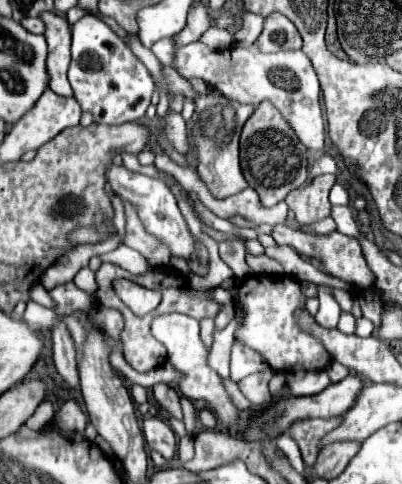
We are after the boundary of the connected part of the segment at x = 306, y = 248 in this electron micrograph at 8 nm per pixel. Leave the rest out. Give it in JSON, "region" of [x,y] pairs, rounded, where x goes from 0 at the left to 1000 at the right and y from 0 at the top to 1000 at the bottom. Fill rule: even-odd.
{"region":[[[682,467],[677,471],[677,492],[692,500],[692,504],[716,504],[726,512],[736,512],[751,529],[766,529],[766,533],[791,533],[811,562],[831,574],[846,574],[856,579],[861,587],[871,587],[876,595],[886,595],[891,603],[896,599],[920,599],[930,595],[930,570],[905,537],[905,525],[900,525],[900,508],[886,492],[876,488],[861,488],[861,483],[846,483],[841,475],[831,475],[826,483],[816,483],[816,492],[776,492],[771,483],[756,483],[756,479],[736,479],[736,475],[721,475],[711,467]]]}

